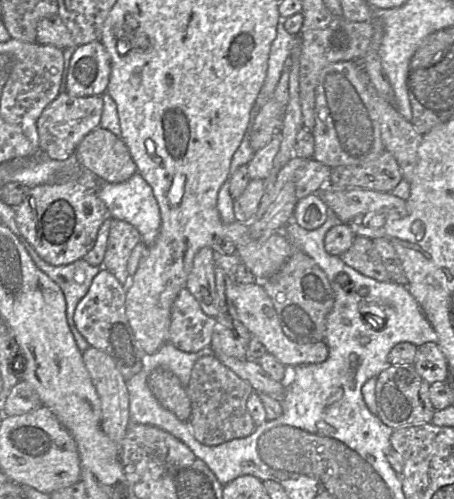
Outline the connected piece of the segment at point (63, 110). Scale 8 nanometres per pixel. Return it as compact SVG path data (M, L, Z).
M67 91L59 95L42 111L37 120L39 147L42 156L53 160L66 160L74 156L83 138L99 127L103 112L102 96L72 96Z

